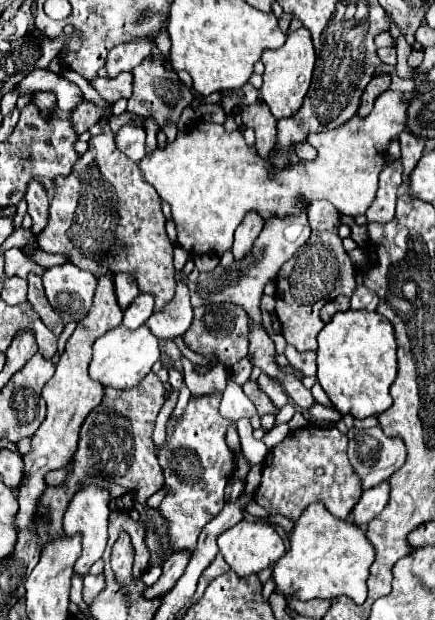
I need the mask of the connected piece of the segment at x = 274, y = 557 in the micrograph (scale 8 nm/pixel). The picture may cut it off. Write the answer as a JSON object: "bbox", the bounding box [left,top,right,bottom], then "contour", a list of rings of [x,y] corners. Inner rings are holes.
{"bbox":[218,521,286,577],"contour":[[[242,521],[242,523],[236,523],[232,529],[224,531],[220,537],[218,537],[218,547],[220,547],[220,553],[224,555],[226,563],[240,575],[240,577],[248,577],[252,573],[260,573],[262,569],[274,565],[284,553],[286,553],[286,547],[284,547],[284,541],[282,537],[276,533],[276,529],[268,523],[254,523],[254,521]]]}

